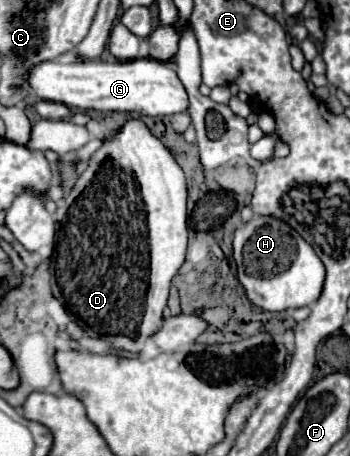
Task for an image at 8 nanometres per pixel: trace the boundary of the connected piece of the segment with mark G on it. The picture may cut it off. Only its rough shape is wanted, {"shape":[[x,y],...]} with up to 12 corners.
{"shape":[[39,62],[41,100],[173,116],[187,94],[163,62]]}

